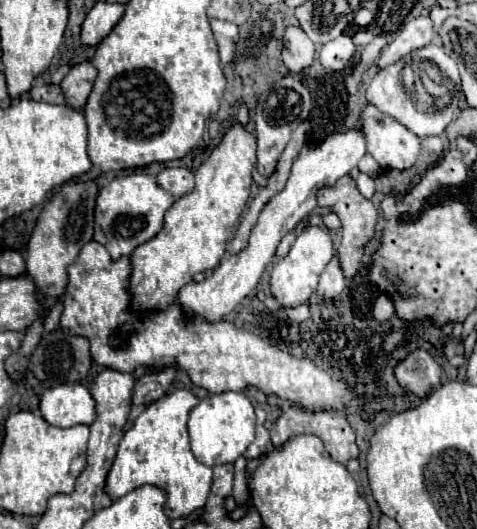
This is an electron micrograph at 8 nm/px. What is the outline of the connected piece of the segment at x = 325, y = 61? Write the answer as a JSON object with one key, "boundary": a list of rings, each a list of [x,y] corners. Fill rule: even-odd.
{"boundary":[[[340,35],[332,41],[328,41],[322,49],[320,49],[320,63],[324,69],[330,69],[330,71],[342,71],[350,57],[354,55],[354,43],[348,35]]]}

